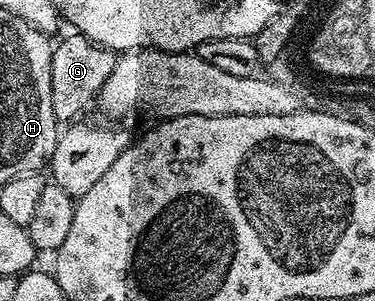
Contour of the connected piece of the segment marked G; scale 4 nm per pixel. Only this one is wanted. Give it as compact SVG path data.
M70 32L70 37L65 37L61 42L53 45L53 58L51 59L51 107L55 111L55 119L59 123L73 123L84 111L85 107L96 100L103 83L107 83L107 75L115 67L118 54L111 49L104 49L102 45L96 45L91 39L87 39L82 33Z

